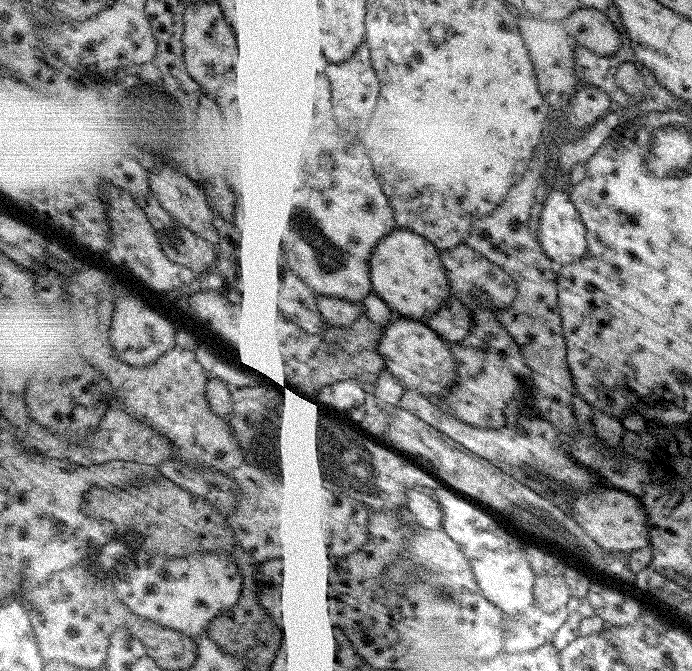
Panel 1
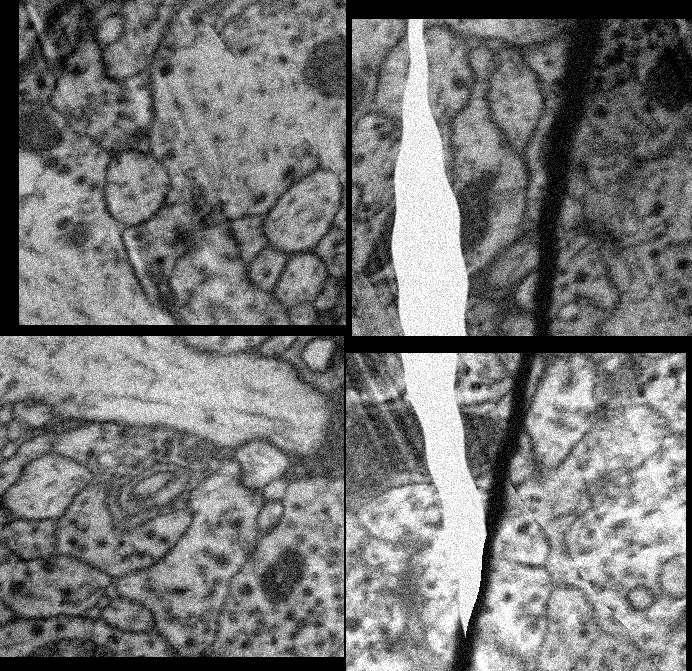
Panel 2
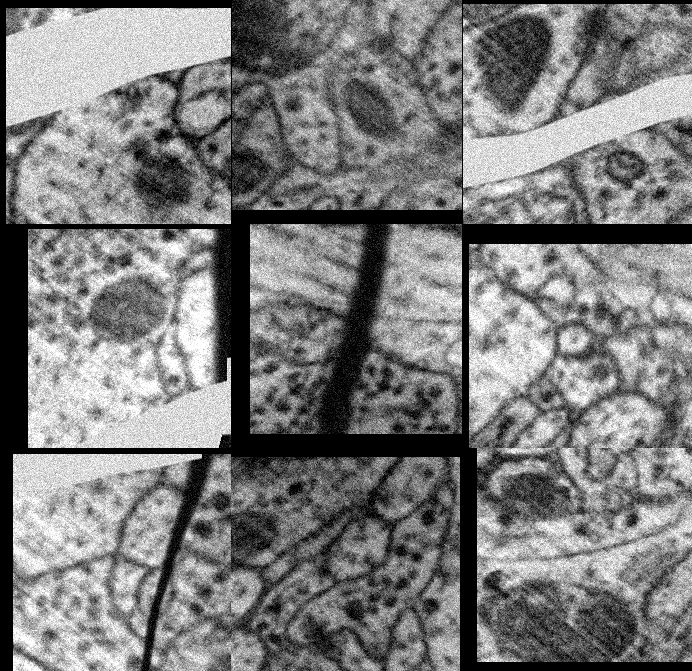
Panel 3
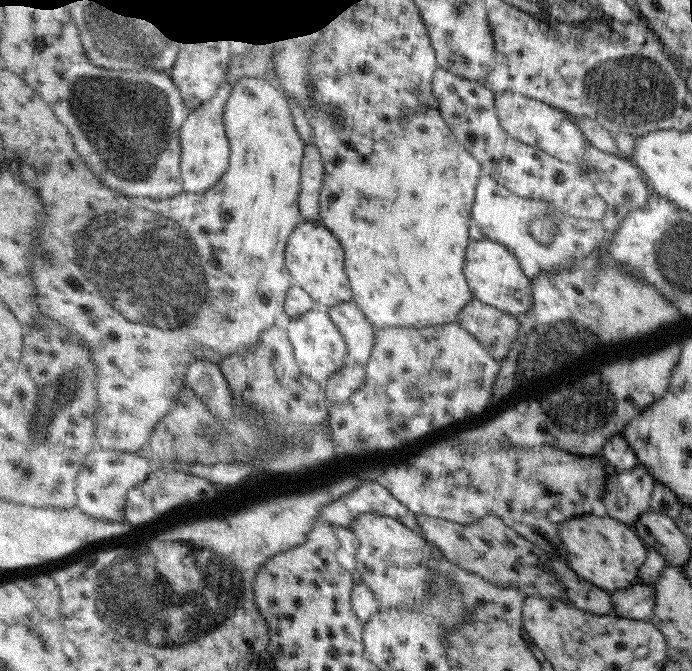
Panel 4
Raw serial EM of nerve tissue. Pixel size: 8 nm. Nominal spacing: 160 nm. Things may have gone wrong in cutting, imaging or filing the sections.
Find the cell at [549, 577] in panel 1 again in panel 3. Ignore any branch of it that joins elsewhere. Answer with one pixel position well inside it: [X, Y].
[263, 407]

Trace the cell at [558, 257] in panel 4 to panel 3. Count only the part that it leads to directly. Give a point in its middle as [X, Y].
[343, 650]

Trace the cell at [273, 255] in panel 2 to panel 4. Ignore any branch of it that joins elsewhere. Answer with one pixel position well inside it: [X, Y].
[359, 332]

